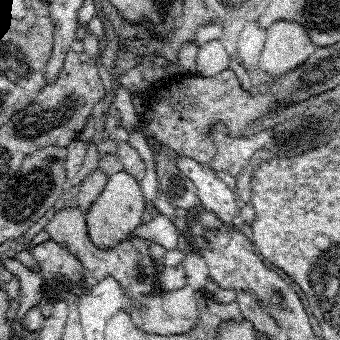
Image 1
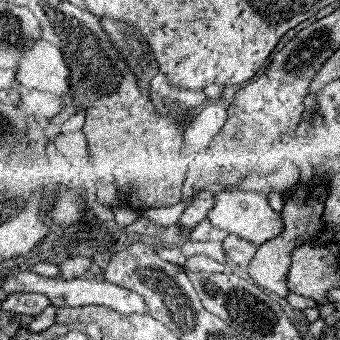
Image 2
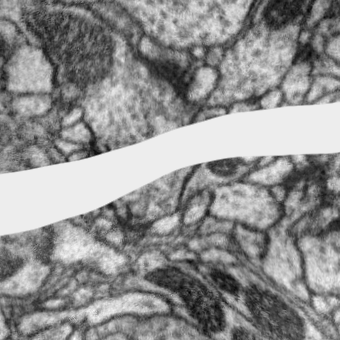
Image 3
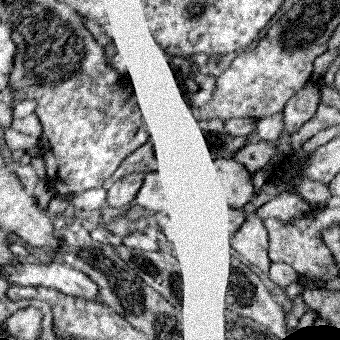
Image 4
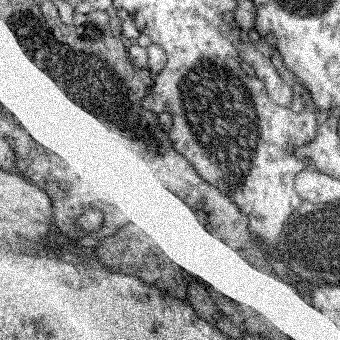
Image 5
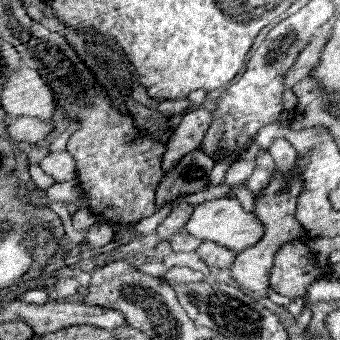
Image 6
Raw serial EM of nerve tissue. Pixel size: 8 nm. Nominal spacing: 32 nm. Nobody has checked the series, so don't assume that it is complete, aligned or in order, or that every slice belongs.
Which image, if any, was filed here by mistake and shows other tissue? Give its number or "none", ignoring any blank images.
5

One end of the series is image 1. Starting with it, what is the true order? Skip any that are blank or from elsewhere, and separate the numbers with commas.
1, 6, 2, 3, 4

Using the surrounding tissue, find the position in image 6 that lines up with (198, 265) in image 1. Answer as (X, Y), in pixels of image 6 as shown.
(264, 132)

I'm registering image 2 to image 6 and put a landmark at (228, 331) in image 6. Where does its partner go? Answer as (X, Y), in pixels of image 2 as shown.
(242, 326)

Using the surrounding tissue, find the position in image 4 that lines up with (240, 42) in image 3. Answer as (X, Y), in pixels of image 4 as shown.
(252, 53)

